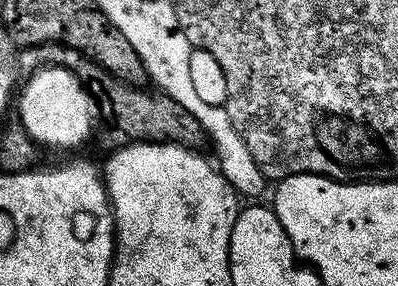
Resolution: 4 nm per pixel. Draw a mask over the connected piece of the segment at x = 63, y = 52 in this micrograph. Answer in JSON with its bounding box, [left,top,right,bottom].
[17,42,206,150]

